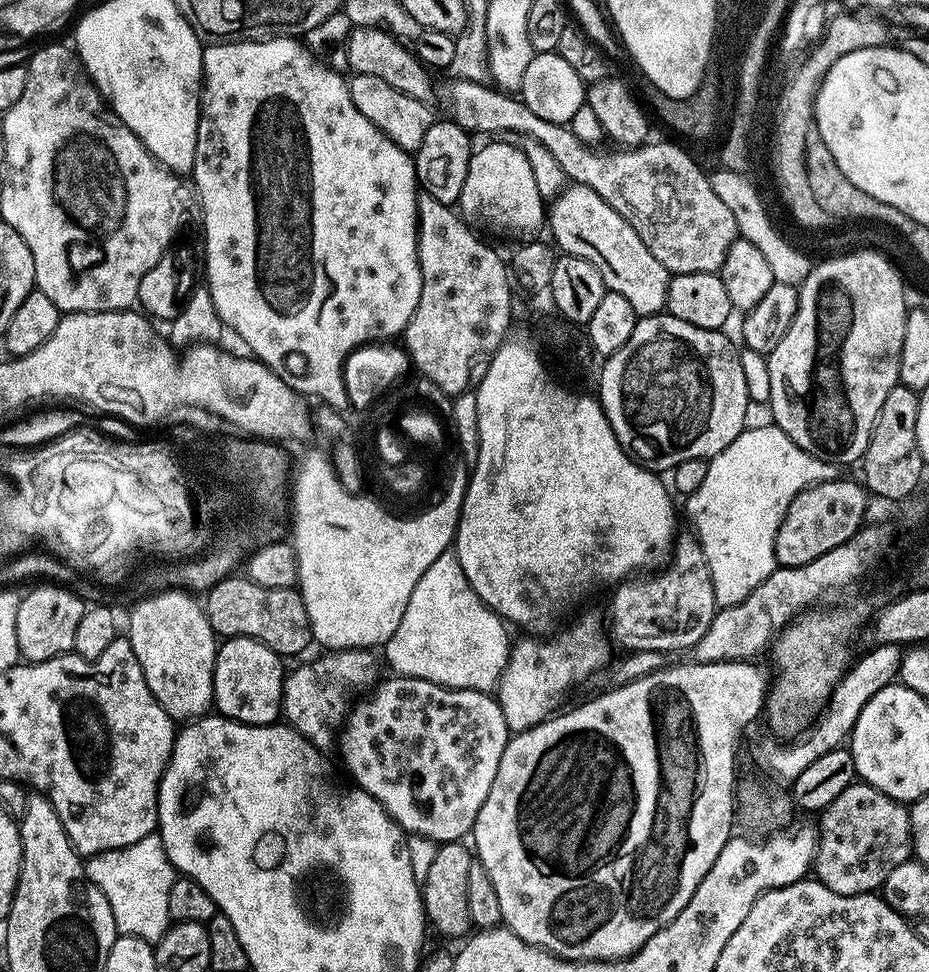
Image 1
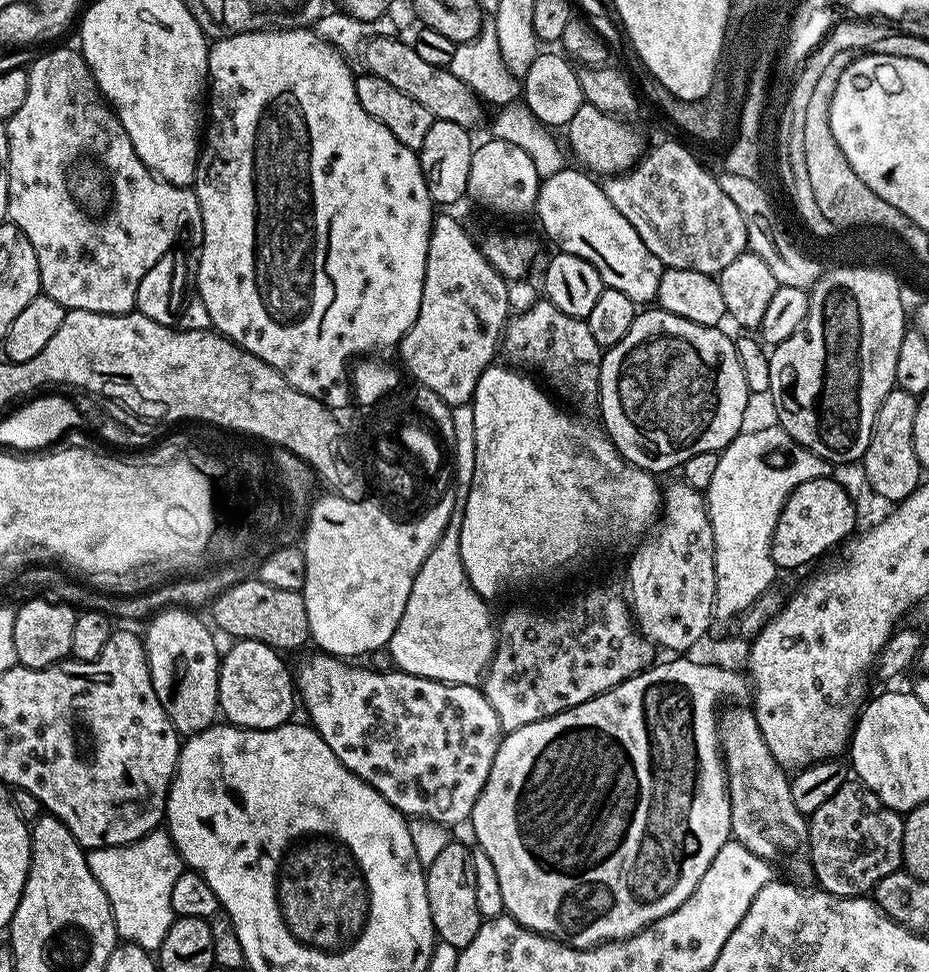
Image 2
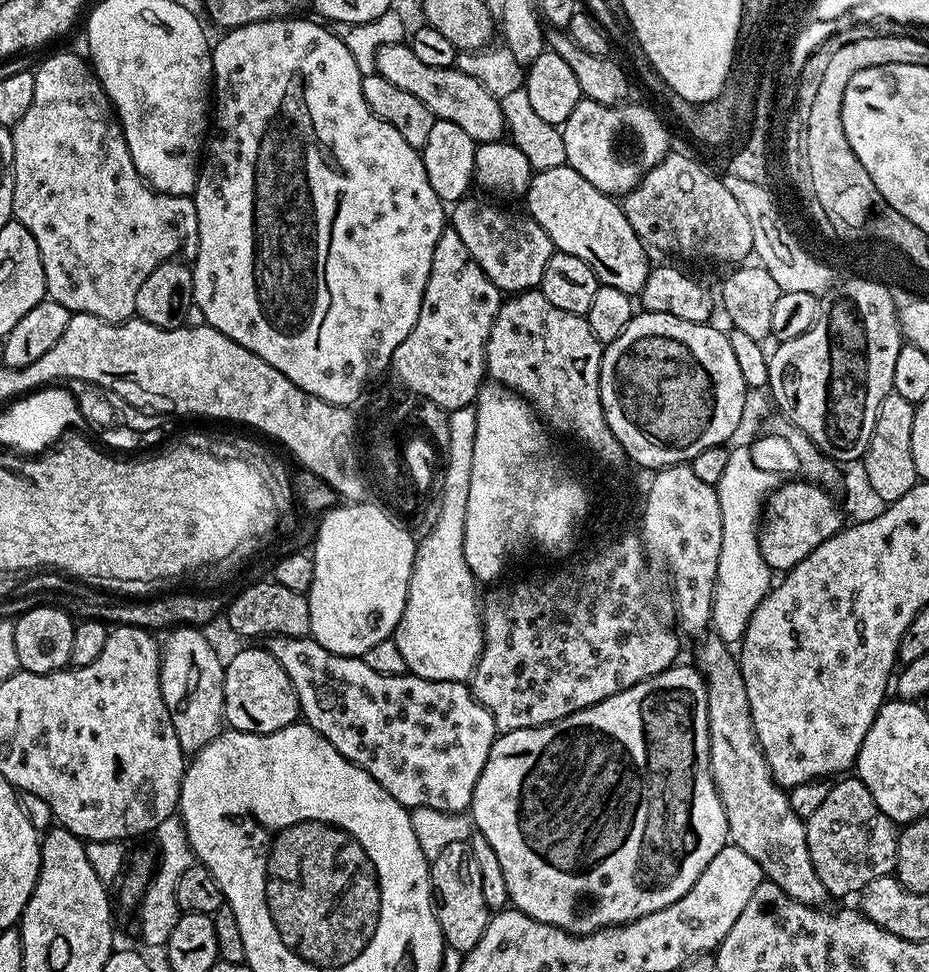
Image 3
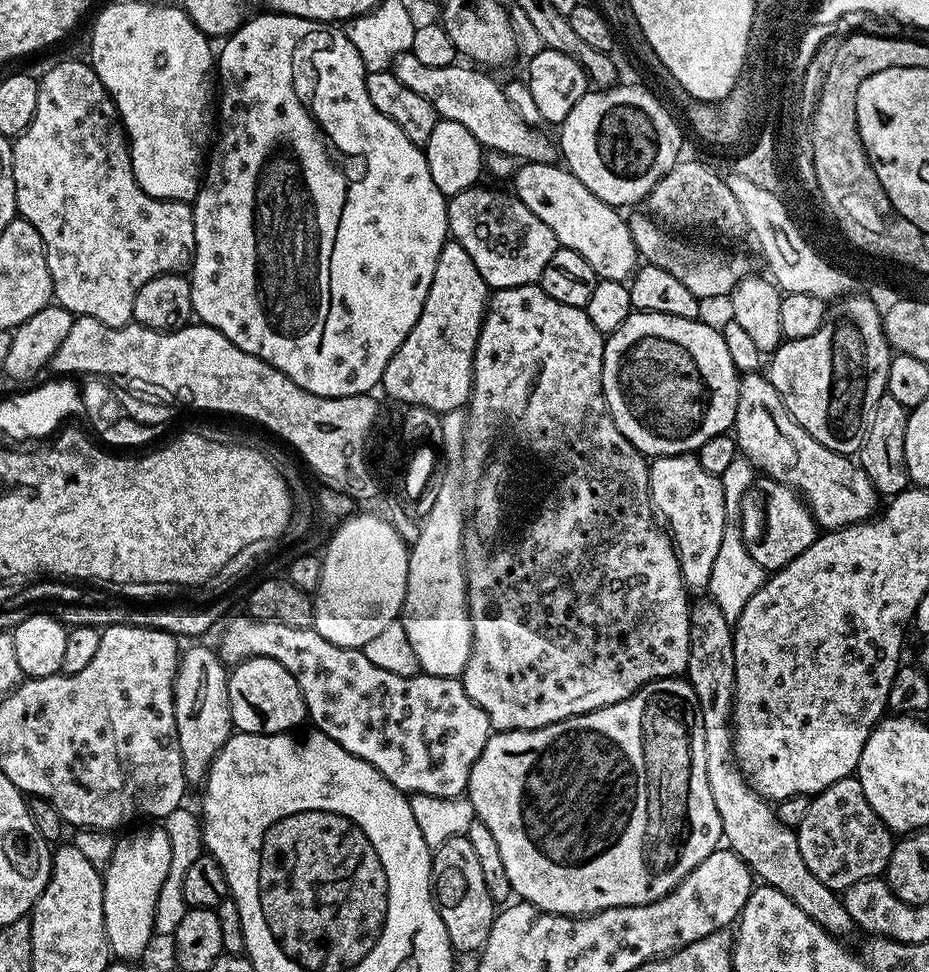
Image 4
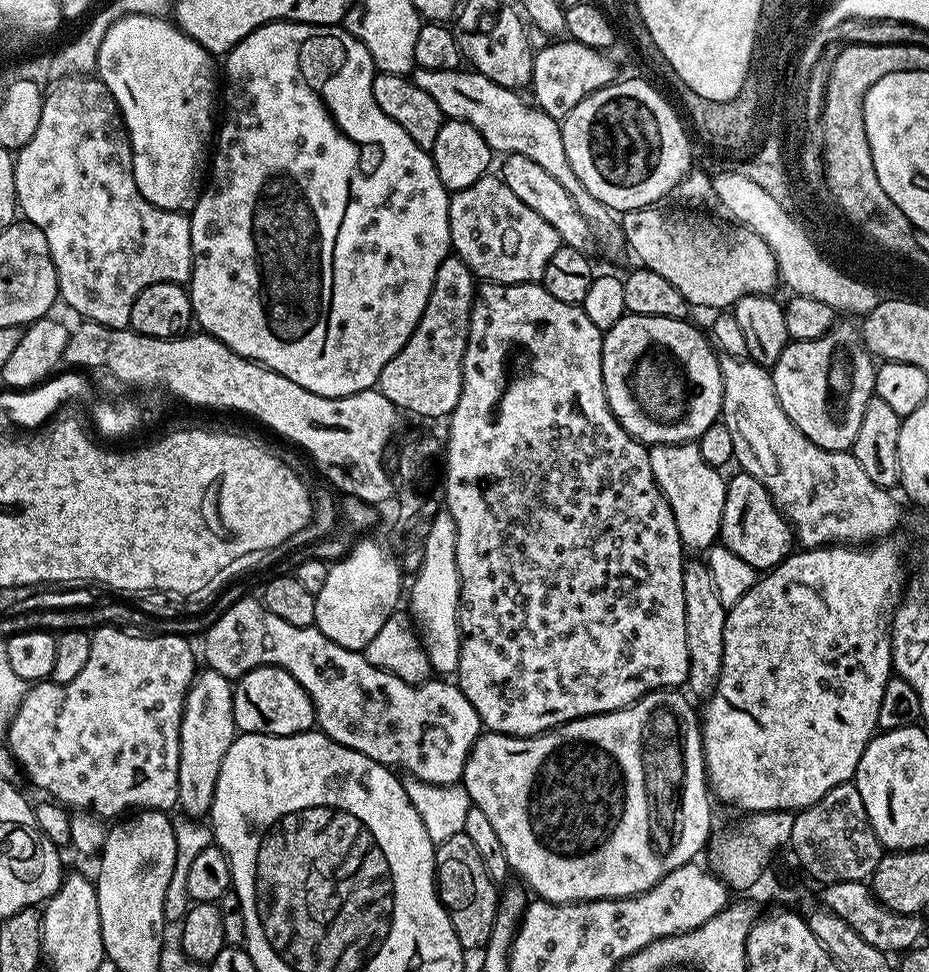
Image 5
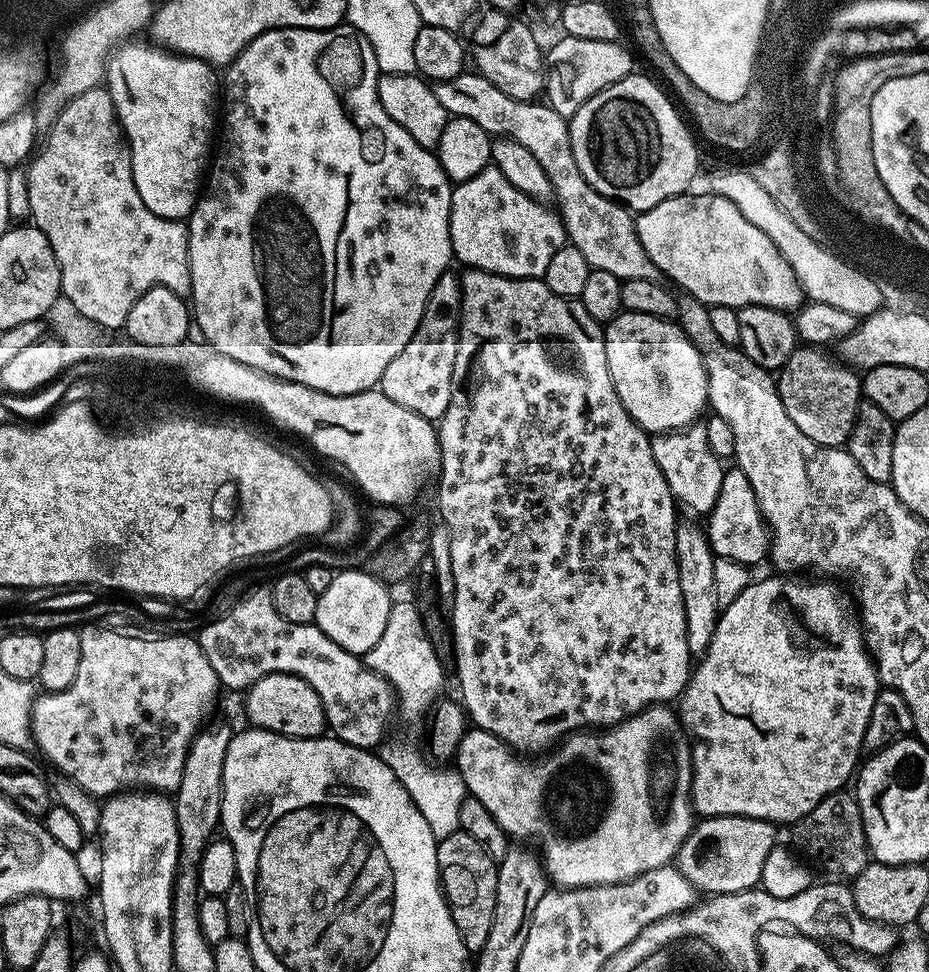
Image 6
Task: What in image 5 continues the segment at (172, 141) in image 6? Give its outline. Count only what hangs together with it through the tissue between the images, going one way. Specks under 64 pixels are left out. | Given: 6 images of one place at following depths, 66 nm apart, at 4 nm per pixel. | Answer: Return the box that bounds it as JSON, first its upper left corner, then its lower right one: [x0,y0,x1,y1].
[95,15,218,213]

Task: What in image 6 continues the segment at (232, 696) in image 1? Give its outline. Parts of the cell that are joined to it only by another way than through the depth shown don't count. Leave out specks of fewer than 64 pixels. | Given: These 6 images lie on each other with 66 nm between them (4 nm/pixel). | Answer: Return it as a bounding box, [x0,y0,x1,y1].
[243,674,328,740]

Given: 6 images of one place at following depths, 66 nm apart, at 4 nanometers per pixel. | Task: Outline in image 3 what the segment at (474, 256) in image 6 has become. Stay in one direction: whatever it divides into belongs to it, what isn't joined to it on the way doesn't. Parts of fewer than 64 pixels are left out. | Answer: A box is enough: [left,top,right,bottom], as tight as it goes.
[450,198,553,294]

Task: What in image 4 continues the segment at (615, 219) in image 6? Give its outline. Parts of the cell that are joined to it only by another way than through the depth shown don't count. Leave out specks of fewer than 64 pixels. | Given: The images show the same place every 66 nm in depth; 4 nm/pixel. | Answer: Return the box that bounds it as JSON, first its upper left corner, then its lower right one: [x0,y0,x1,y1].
[390,51,558,164]

